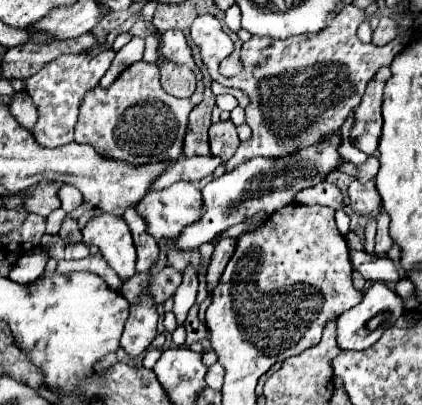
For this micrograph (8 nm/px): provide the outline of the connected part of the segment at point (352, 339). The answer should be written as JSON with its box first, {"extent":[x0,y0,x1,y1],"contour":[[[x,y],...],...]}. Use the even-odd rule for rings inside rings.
{"extent":[337,282,403,350],"contour":[[[375,282],[371,288],[365,292],[363,300],[359,306],[347,310],[347,314],[341,314],[337,320],[337,346],[341,350],[367,350],[373,346],[381,334],[395,324],[395,320],[403,314],[403,300],[399,294],[387,288],[385,282]]]}

